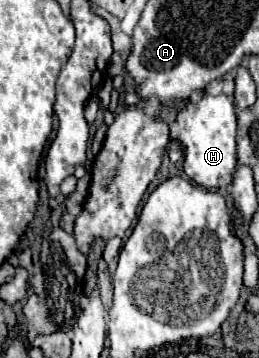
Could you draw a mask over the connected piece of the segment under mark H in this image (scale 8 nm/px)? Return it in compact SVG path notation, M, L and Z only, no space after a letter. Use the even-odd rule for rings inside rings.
M204 94L196 104L188 102L186 108L178 112L176 124L178 124L178 140L184 146L184 172L204 188L226 190L228 180L232 180L232 168L236 168L236 112L232 100L226 94L218 96Z

